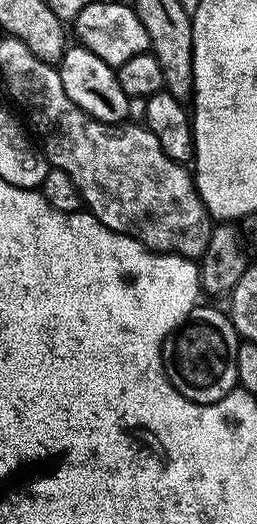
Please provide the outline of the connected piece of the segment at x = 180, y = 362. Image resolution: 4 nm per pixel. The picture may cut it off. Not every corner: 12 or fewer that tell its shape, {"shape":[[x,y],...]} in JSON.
{"shape":[[197,307],[164,341],[171,384],[213,404],[233,391],[240,337]]}

